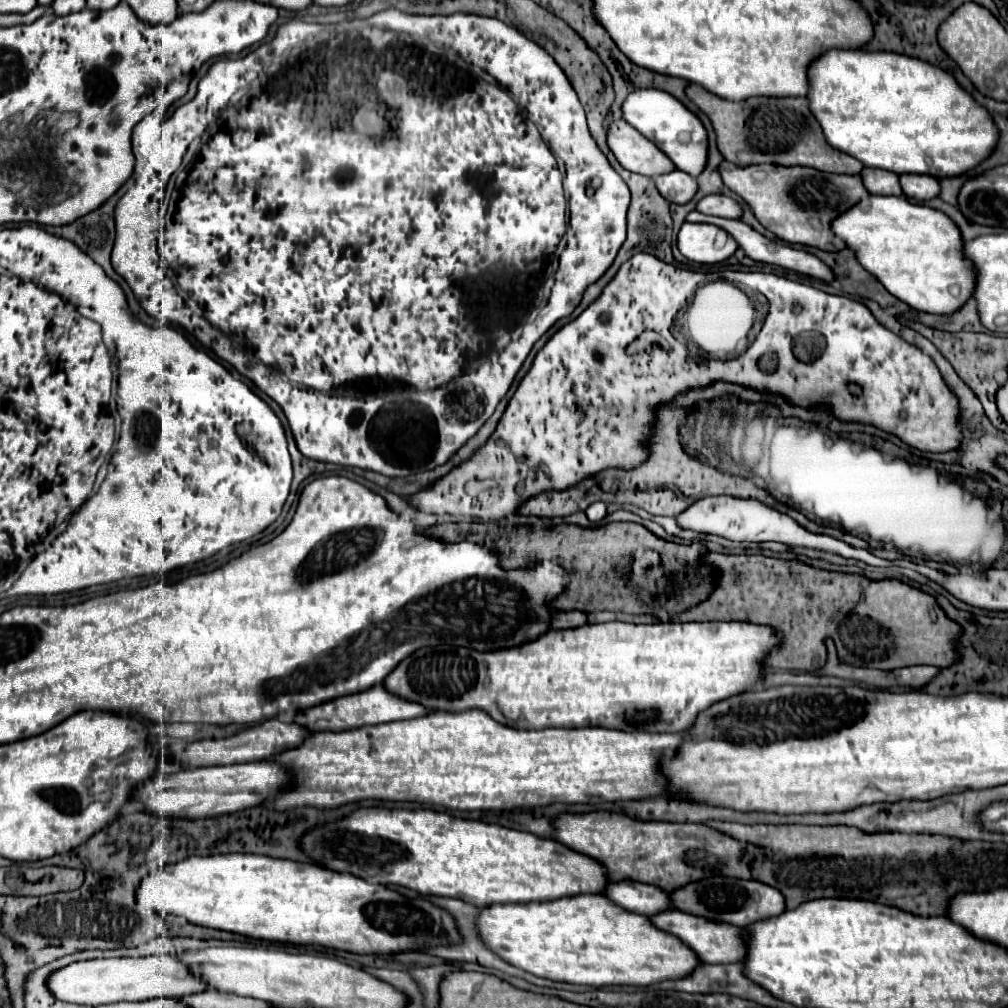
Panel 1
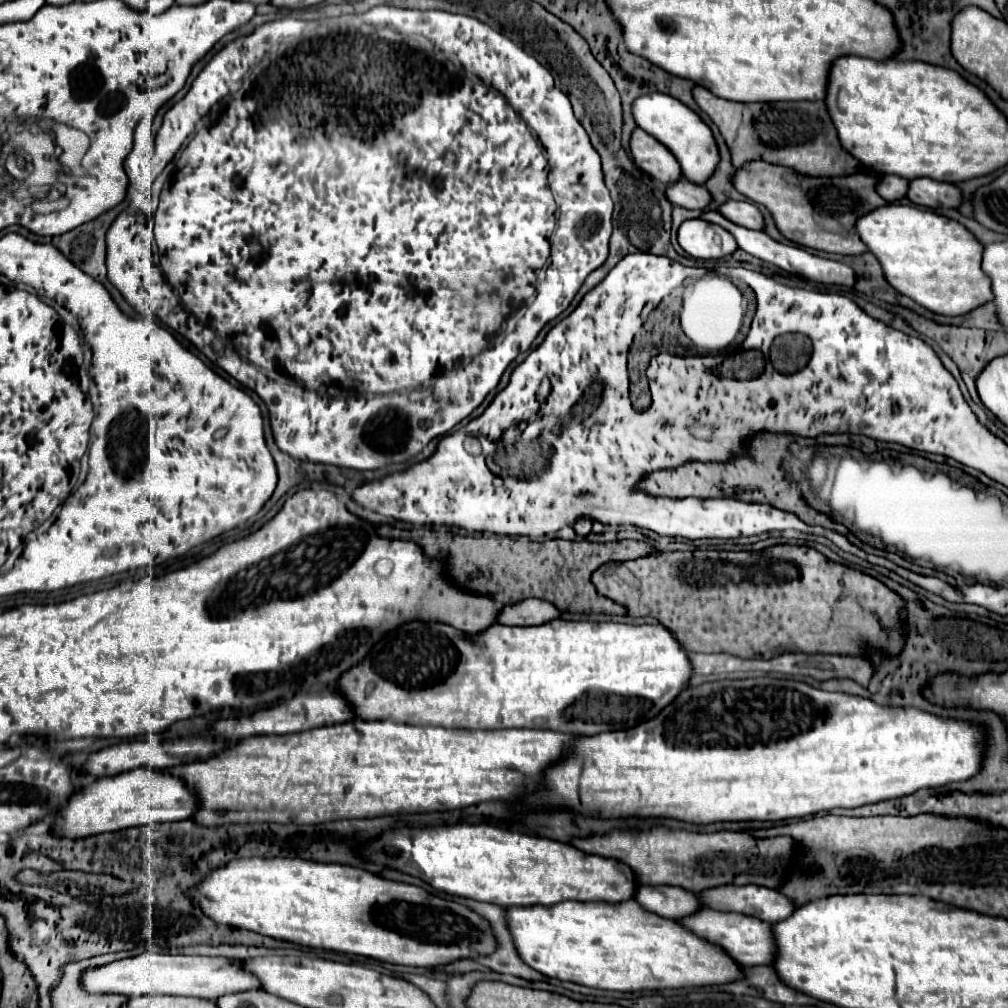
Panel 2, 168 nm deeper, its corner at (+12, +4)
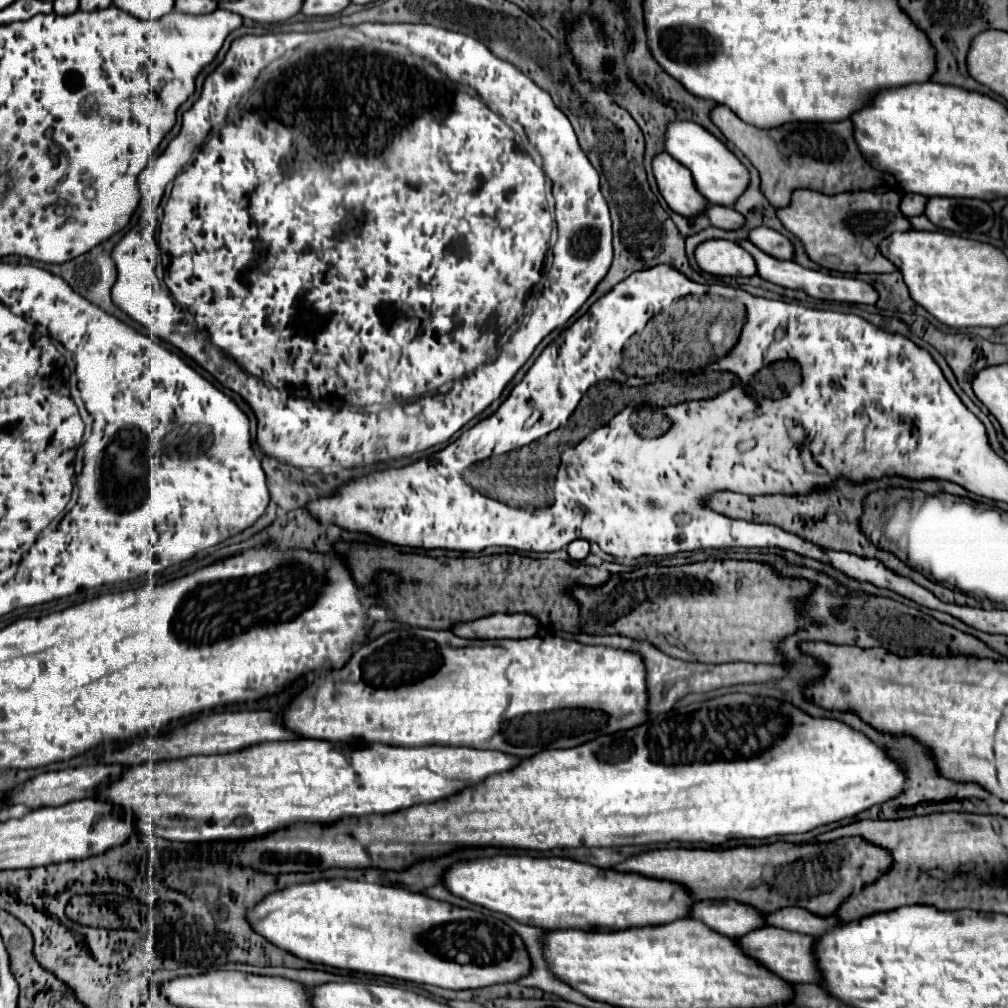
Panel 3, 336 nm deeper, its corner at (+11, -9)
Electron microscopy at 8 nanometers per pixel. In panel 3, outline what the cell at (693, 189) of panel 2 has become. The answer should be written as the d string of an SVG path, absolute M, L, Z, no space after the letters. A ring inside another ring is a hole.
M710 204L706 210L704 210L704 216L708 216L710 224L716 226L716 228L724 228L724 230L736 230L744 224L744 216L740 216L734 208L730 206L716 206L716 204Z

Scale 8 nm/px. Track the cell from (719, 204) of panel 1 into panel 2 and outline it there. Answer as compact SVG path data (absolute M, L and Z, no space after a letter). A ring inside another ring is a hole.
M727 201L719 205L719 213L729 221L747 229L765 229L765 219L761 211L749 201Z

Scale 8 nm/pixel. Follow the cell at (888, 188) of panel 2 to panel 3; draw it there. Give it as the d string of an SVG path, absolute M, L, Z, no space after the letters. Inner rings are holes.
M904 194L902 202L900 202L900 210L904 216L920 216L924 212L924 204L928 198L924 198L922 194Z

